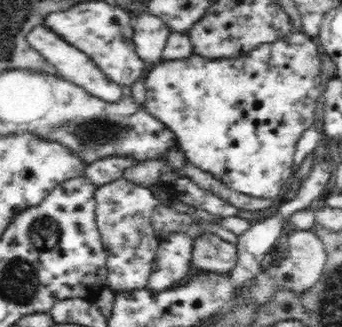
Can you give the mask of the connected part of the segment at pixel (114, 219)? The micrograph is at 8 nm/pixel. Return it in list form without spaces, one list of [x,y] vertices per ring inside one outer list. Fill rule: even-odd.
[[[123,176],[95,188],[93,194],[96,202],[94,221],[106,252],[106,286],[116,293],[143,289],[152,274],[151,261],[158,250],[159,242],[151,224],[151,213],[159,200],[149,188],[128,182]]]

